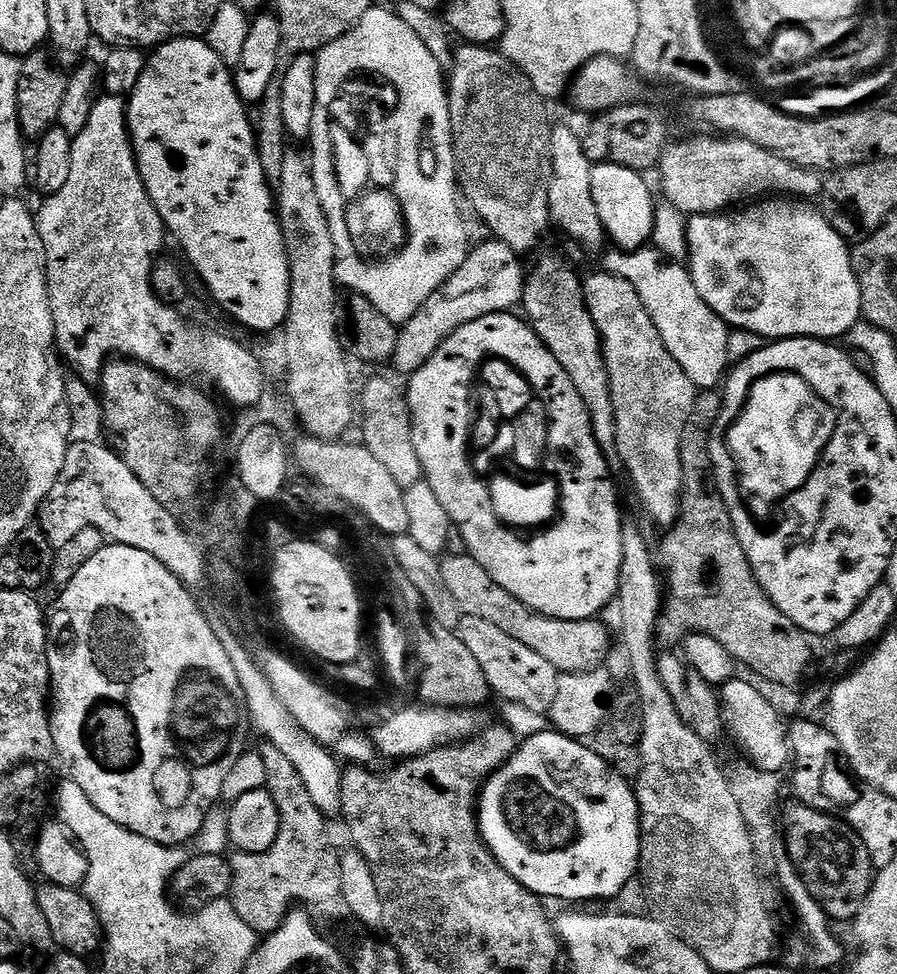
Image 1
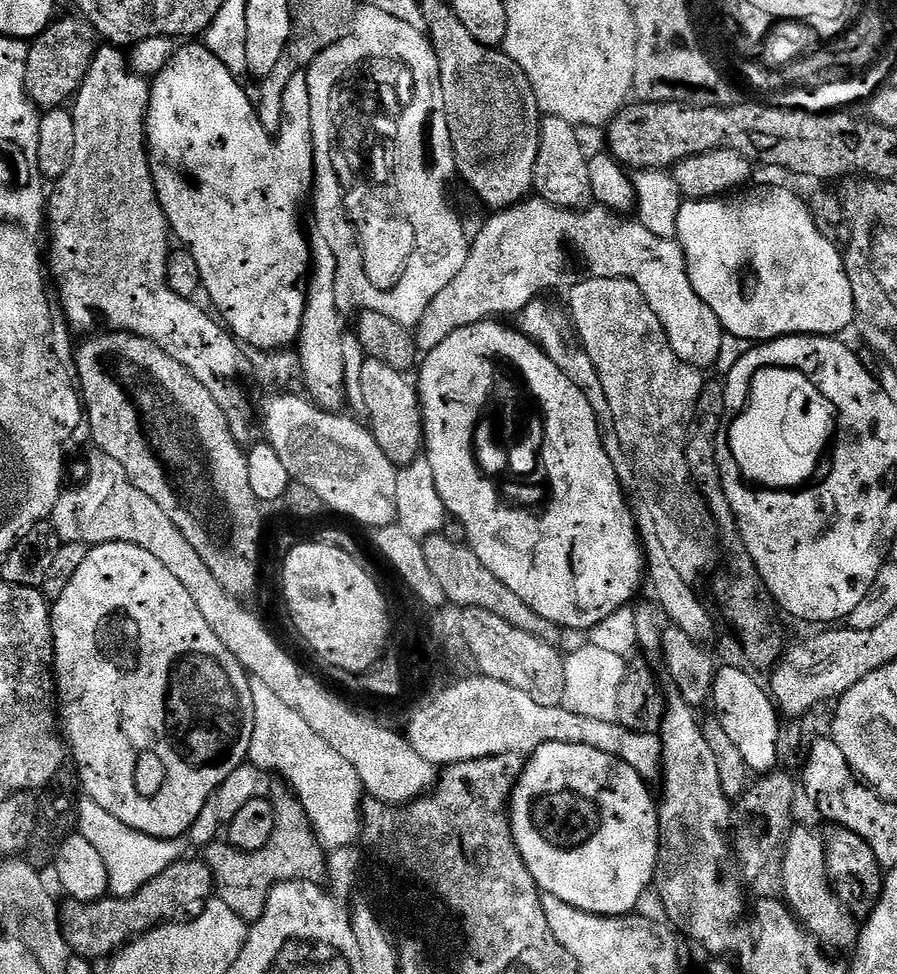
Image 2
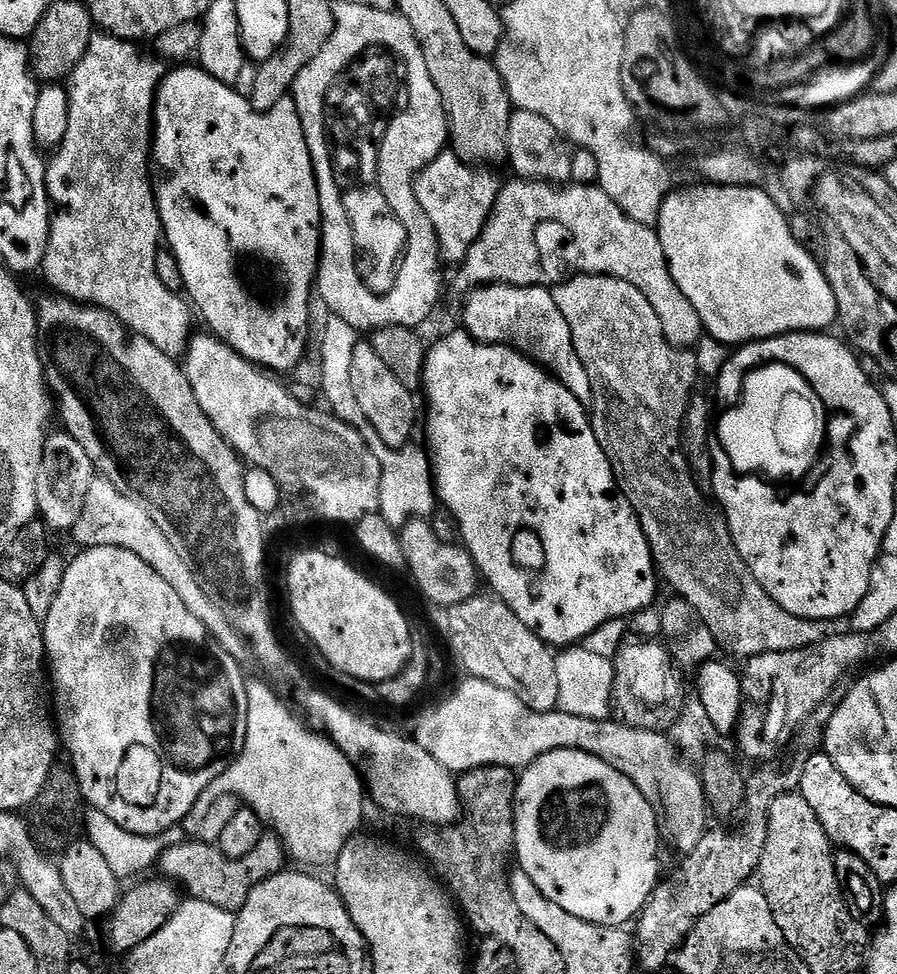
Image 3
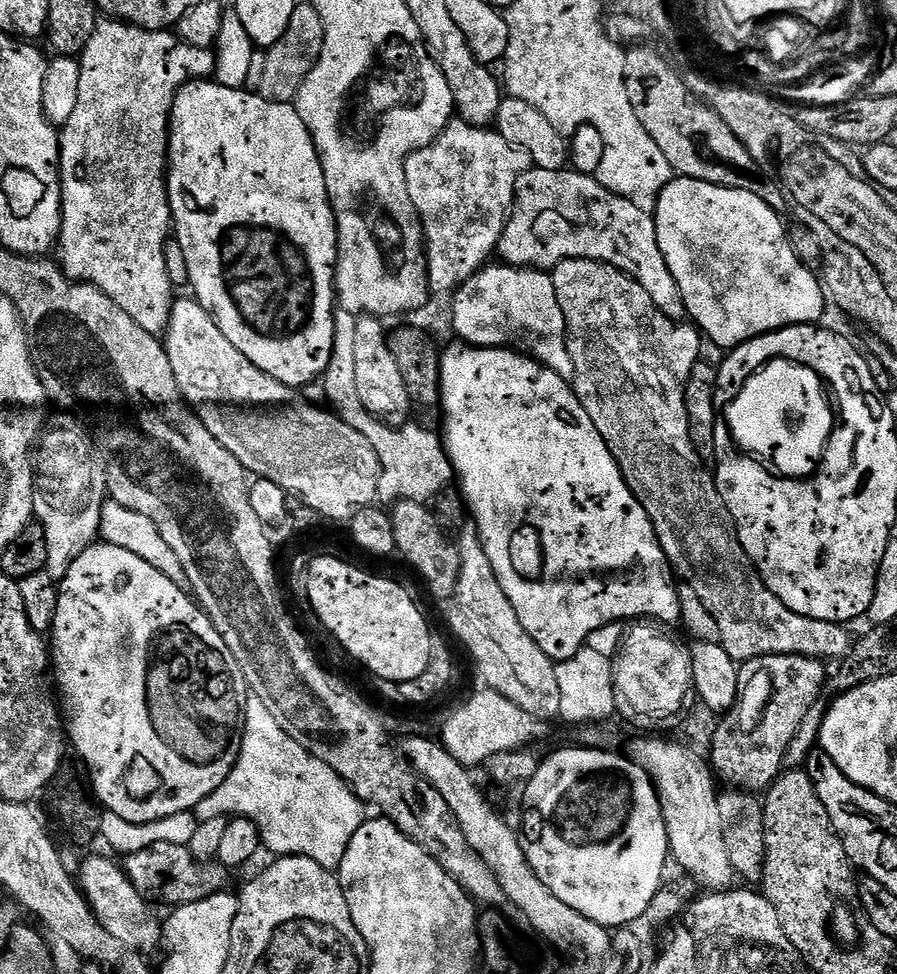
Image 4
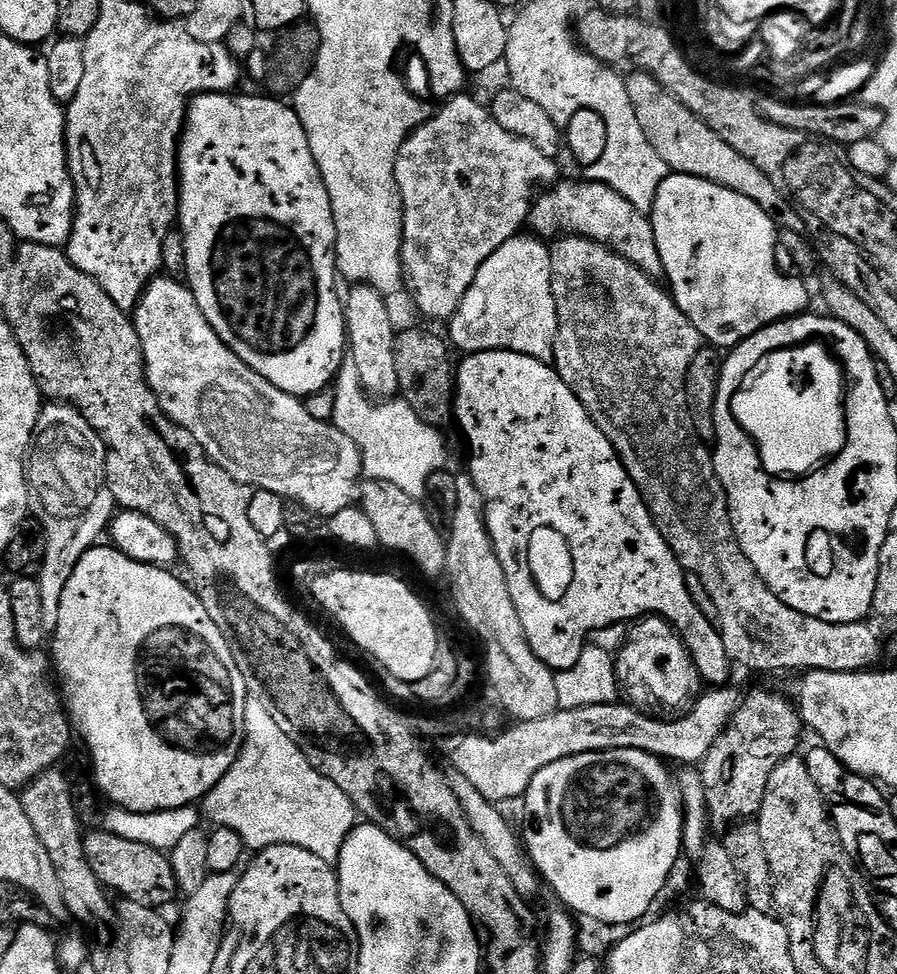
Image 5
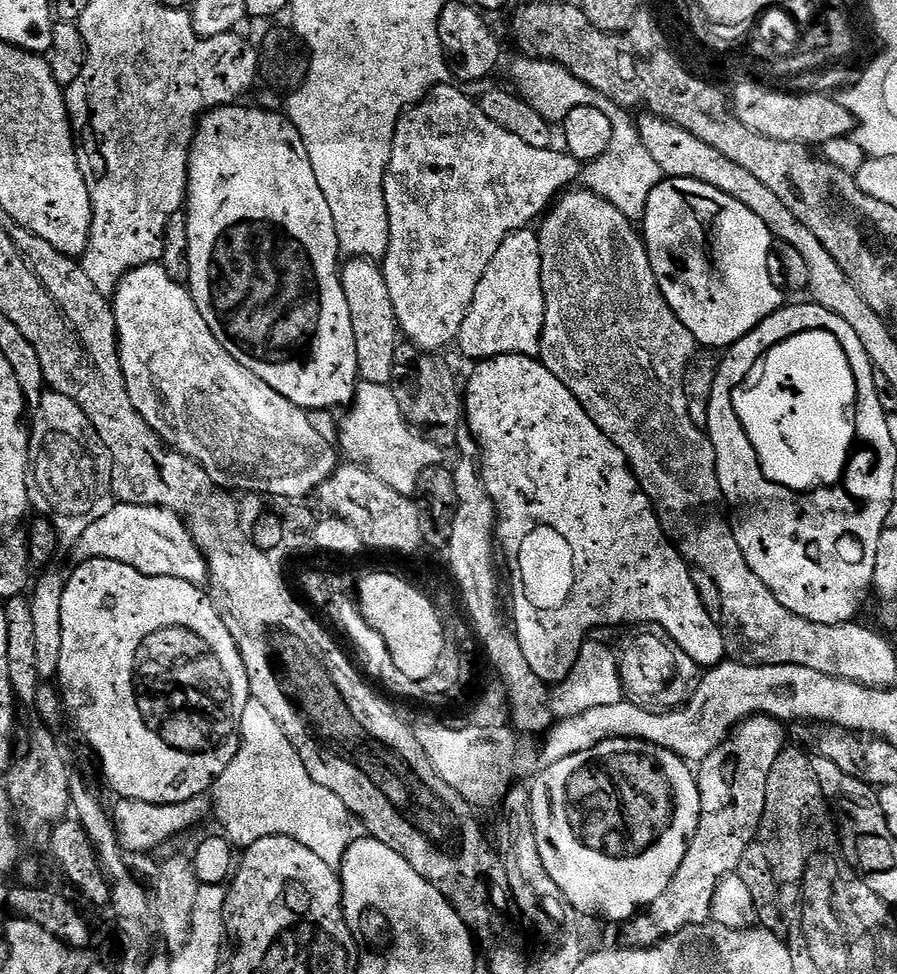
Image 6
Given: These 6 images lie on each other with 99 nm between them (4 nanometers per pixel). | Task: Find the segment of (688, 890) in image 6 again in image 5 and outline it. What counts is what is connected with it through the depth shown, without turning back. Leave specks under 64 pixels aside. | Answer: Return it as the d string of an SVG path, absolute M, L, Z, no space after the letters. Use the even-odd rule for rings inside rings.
M752 692L745 700L743 697L739 701L736 713L732 715L732 719L728 721L708 755L704 757L700 777L706 790L708 819L713 829L724 830L737 822L755 817L766 794L766 782L770 782L770 774L774 774L774 766L778 766L778 762L782 762L788 756L797 755L796 747L800 744L802 721L797 705L789 697L788 700L776 692Z

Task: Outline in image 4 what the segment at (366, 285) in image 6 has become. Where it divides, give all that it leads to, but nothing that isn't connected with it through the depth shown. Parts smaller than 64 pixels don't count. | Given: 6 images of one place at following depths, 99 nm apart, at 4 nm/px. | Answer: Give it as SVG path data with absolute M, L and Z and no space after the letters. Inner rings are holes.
M361 315L356 322L358 339L354 341L354 382L356 393L360 396L363 411L376 417L388 426L403 426L409 423L408 416L414 409L414 401L406 382L402 378L402 370L398 370L398 362L394 362L394 354L388 345L389 329L384 329L385 321L379 316Z

